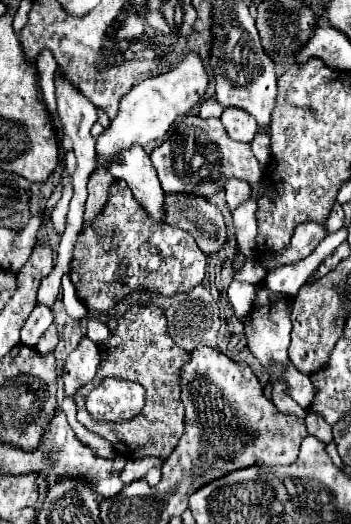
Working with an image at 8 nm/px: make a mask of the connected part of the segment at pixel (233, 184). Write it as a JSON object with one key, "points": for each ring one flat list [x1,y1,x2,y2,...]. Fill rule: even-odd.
{"points":[[230,178,226,180,226,202,230,206,230,210,234,210,238,204,242,204,244,200,248,200,250,196,250,186,238,178]]}

